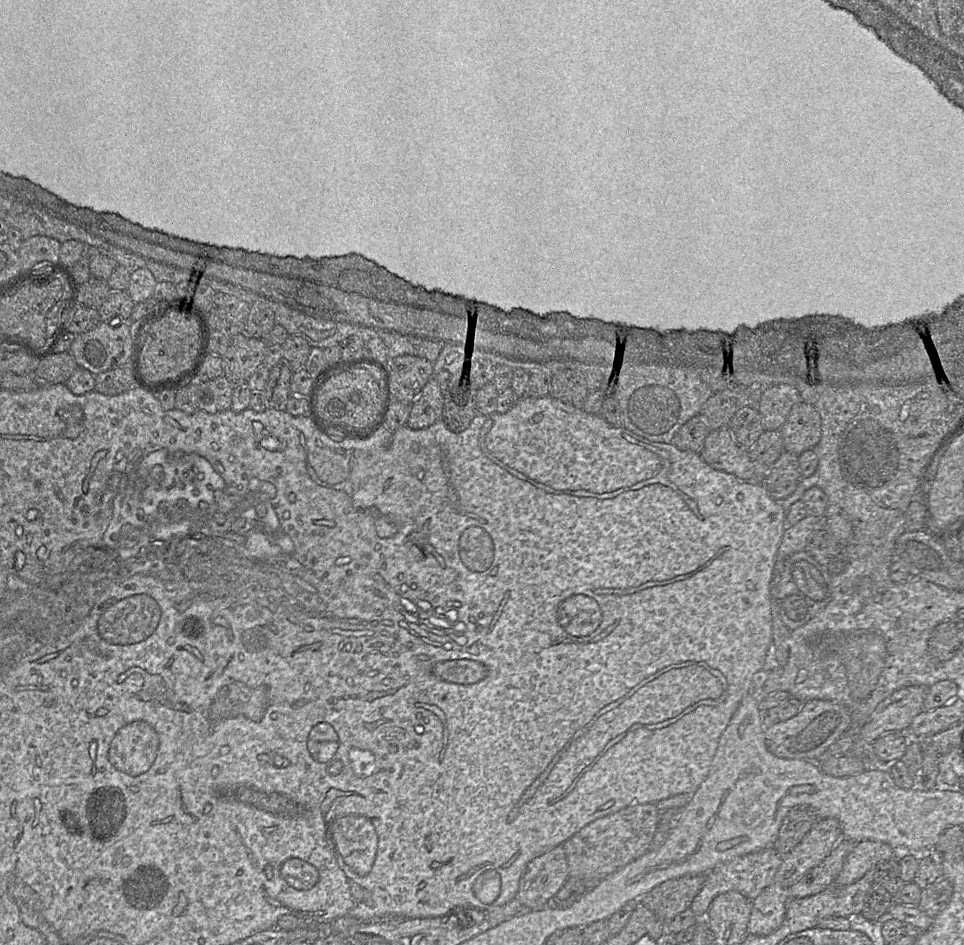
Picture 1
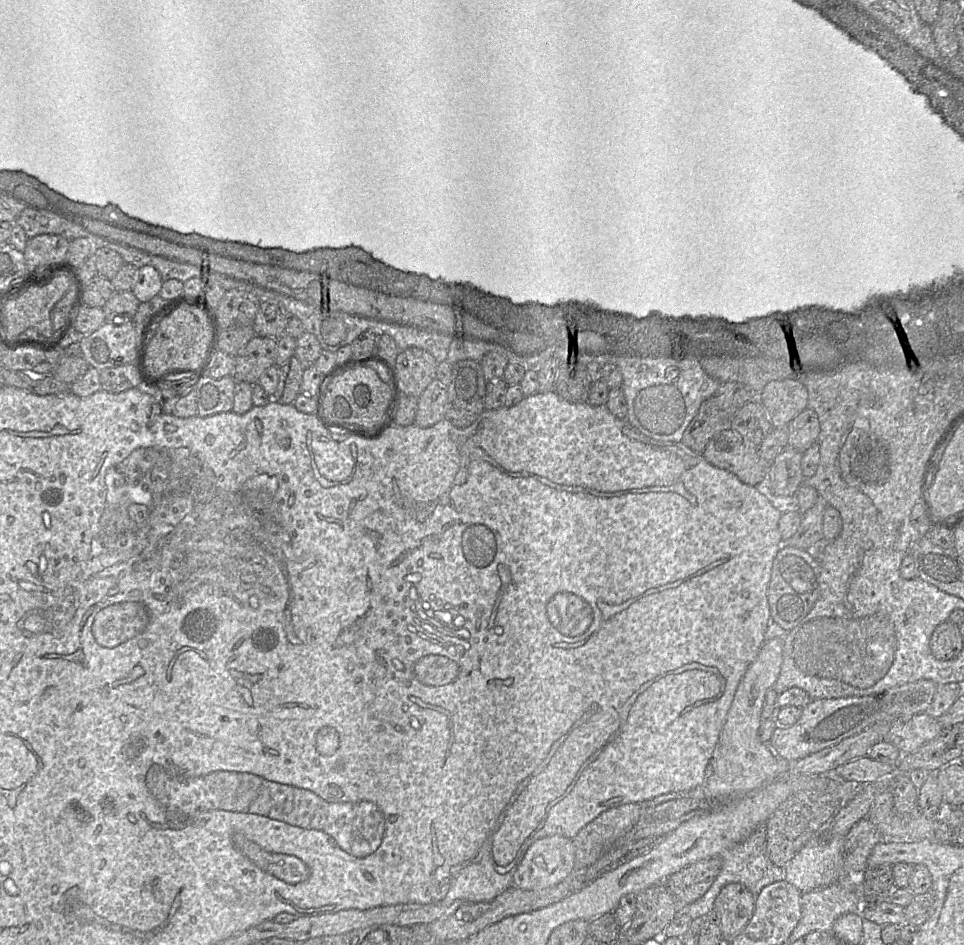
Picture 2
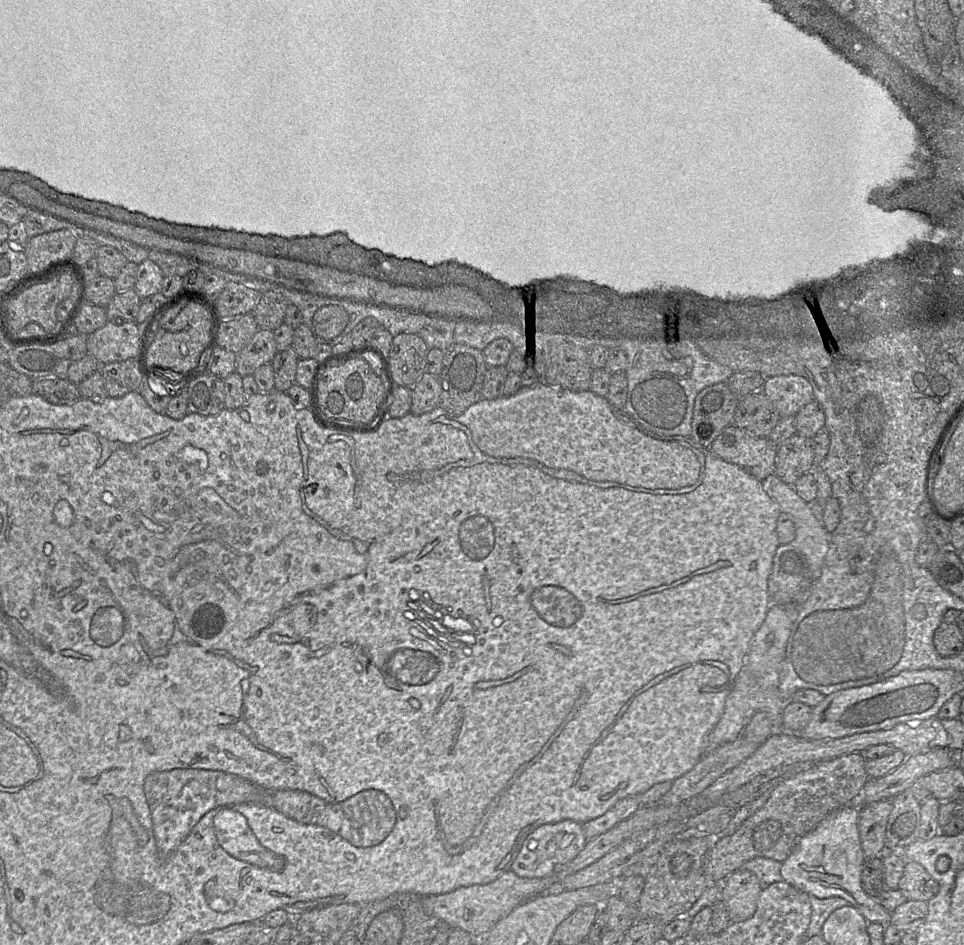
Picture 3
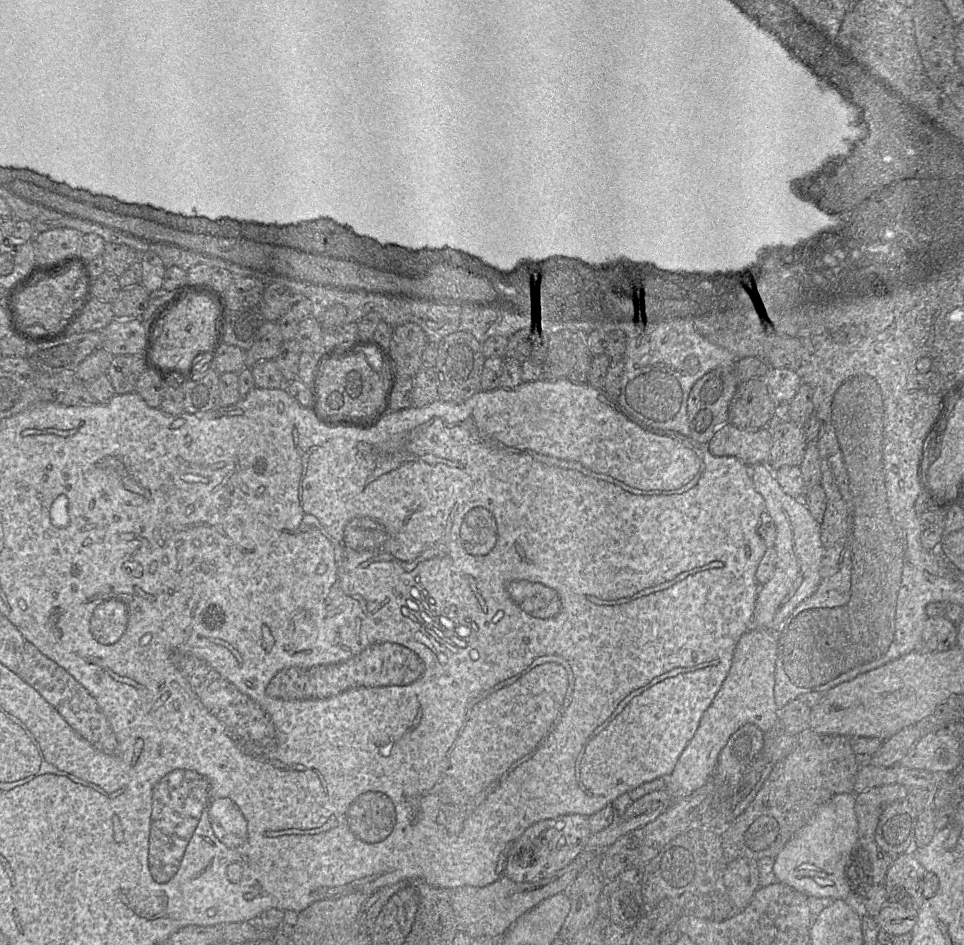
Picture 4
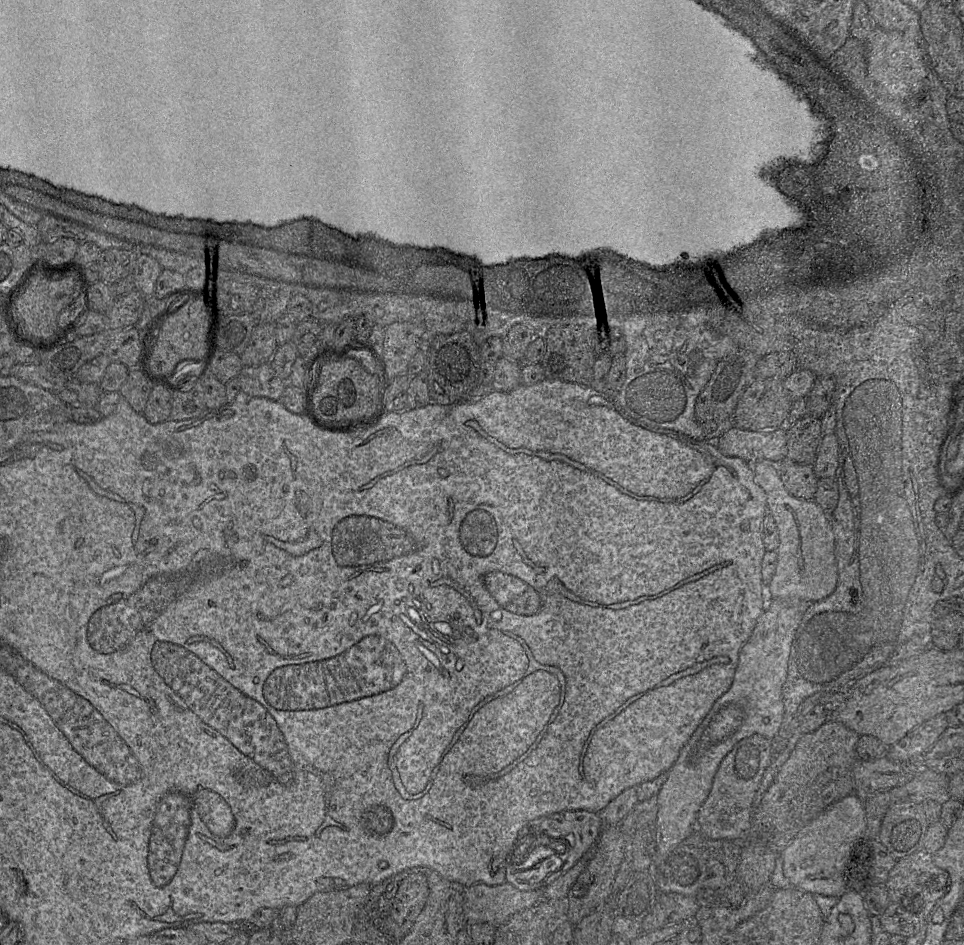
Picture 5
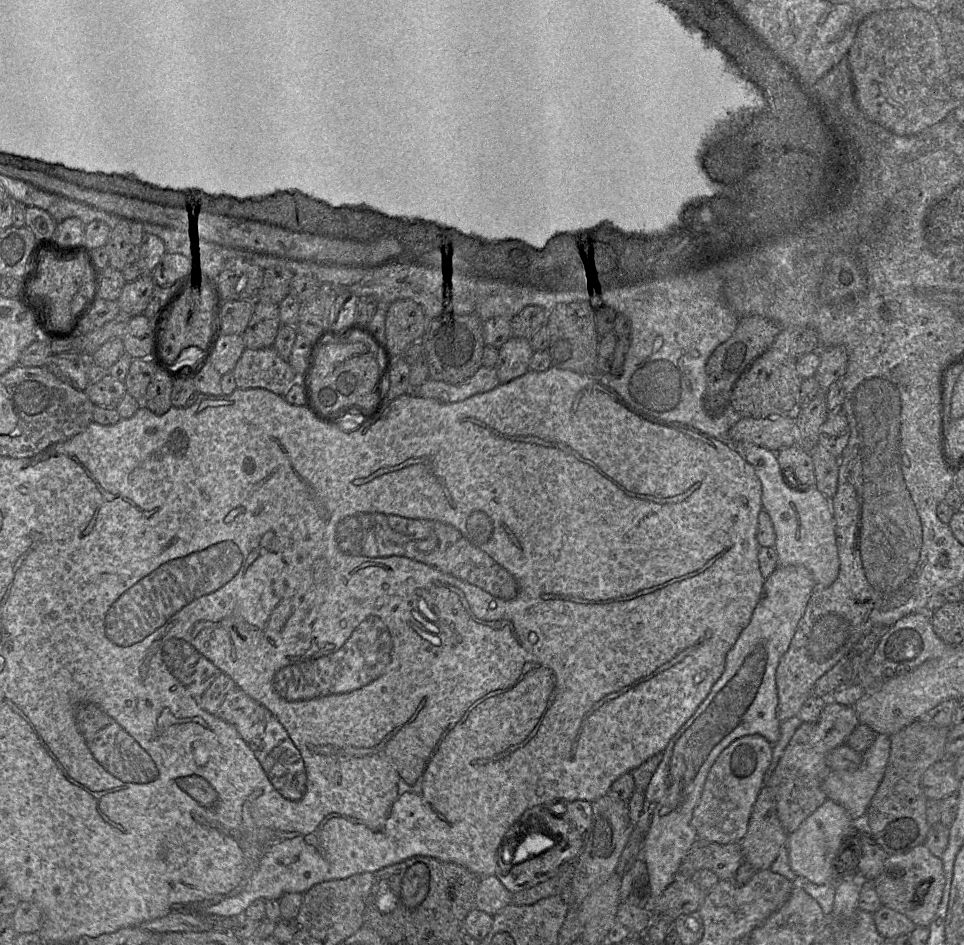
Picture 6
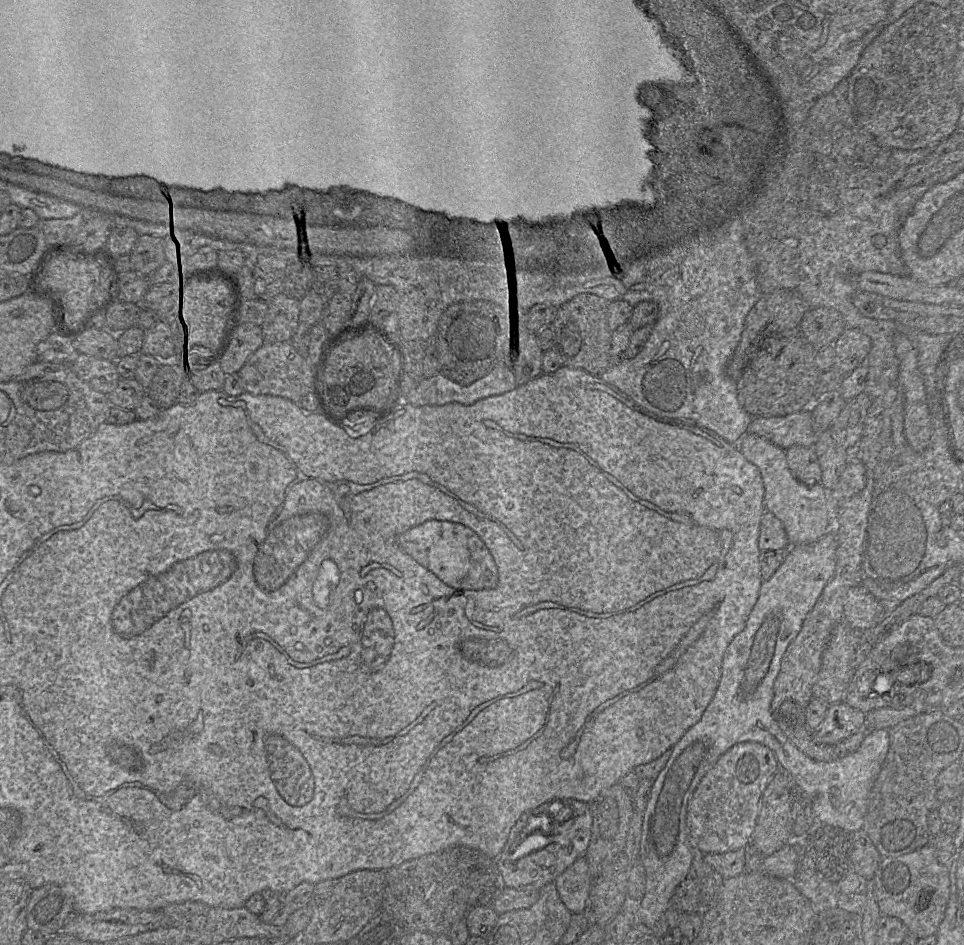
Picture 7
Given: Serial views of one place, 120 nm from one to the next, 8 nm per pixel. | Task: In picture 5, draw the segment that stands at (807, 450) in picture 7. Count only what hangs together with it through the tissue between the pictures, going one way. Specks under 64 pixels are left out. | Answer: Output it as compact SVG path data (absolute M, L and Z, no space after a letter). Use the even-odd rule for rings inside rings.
M787 459L776 464L780 478L791 495L814 500L817 477L812 465L801 465Z

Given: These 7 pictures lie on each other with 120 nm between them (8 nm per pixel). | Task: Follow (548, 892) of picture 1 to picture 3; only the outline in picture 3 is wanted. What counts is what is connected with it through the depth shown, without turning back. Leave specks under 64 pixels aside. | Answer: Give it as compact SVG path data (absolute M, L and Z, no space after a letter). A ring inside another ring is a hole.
M562 820L543 824L534 829L524 840L511 865L511 871L522 878L542 878L573 860L585 847L587 838L583 824L574 820Z

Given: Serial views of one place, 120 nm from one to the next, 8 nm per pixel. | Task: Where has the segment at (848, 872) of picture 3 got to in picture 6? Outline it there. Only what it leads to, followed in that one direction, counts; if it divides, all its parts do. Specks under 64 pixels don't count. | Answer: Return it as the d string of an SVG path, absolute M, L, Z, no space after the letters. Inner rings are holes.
M826 800L803 821L795 832L788 835L786 845L789 851L790 866L801 880L807 880L816 885L832 883L832 862L846 835L846 830L852 823L852 819L843 806Z

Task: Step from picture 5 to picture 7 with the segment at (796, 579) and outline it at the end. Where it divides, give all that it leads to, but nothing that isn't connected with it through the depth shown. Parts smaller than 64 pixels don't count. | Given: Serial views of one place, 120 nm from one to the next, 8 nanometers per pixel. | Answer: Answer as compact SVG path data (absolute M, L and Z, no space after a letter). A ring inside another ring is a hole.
M750 433L743 435L736 447L747 461L759 469L765 489L765 509L782 522L789 546L814 543L833 530L833 517L828 509L828 491L821 483L808 486L795 478L788 466L784 449Z

